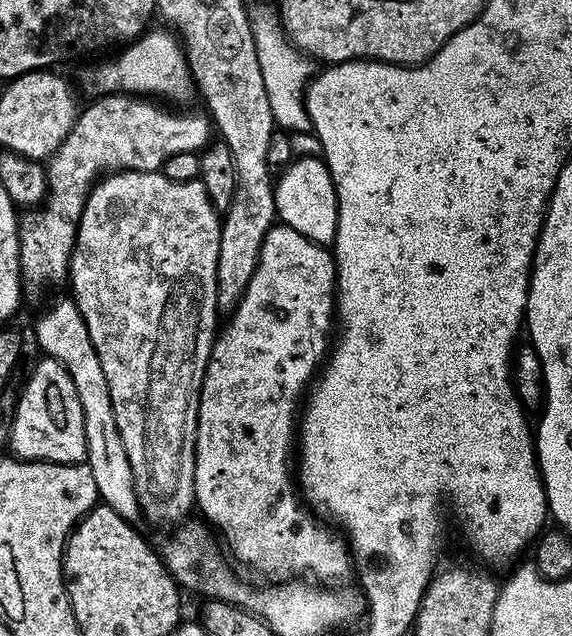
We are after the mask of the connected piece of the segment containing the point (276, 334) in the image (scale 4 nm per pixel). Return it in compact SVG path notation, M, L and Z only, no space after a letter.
M277 222L262 242L250 286L246 286L231 313L232 321L219 329L212 356L208 359L196 427L194 504L205 517L200 516L224 535L229 554L260 582L307 578L332 586L336 584L335 580L350 572L350 549L343 535L310 514L307 507L300 508L302 500L293 473L292 476L288 473L288 455L291 452L293 455L294 433L298 428L298 409L306 389L329 355L335 310L335 255L325 245L315 244L310 238L298 234L298 230Z

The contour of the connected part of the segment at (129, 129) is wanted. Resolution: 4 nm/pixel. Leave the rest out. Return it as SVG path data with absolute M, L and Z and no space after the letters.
M104 94L88 109L81 111L65 141L47 161L48 194L44 203L29 208L19 217L20 233L20 279L23 287L32 292L44 292L55 284L68 280L78 226L86 198L92 192L96 181L114 172L158 172L174 154L200 152L208 147L214 136L214 125L203 111L171 112L171 107L135 94Z

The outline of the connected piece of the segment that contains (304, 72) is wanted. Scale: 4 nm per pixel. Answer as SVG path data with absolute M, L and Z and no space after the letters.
M268 12L252 16L254 46L258 50L258 66L262 66L262 82L266 85L266 98L270 98L272 117L283 131L312 132L312 123L304 105L304 93L314 75L314 64L284 35L284 25Z

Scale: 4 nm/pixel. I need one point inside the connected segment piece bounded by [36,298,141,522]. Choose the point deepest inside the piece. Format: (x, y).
(61, 333)

